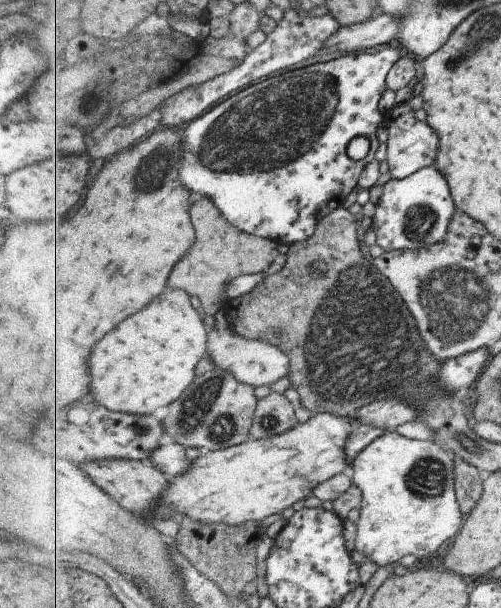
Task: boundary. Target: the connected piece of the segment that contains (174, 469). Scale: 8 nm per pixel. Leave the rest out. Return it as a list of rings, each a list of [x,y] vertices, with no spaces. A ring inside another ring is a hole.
[[[166,442],[152,454],[149,462],[173,479],[185,474],[194,465],[193,461],[189,461],[185,449],[178,443]]]

